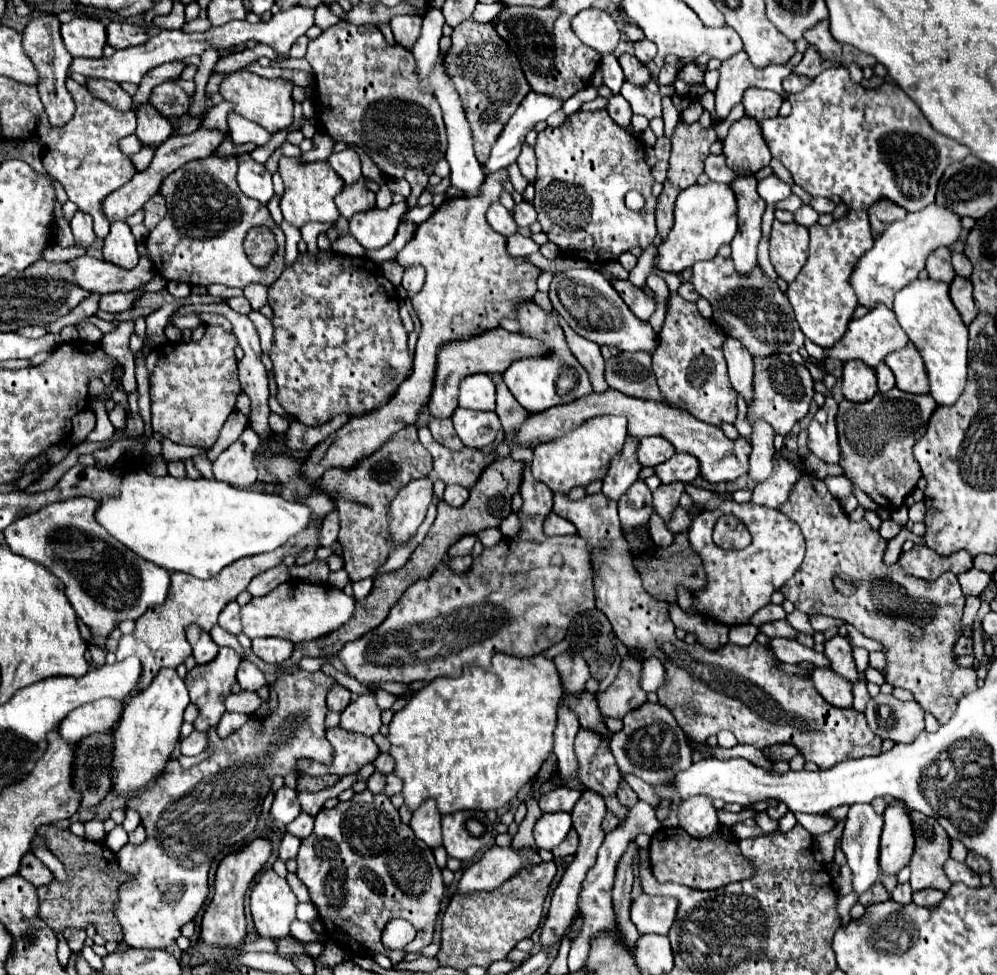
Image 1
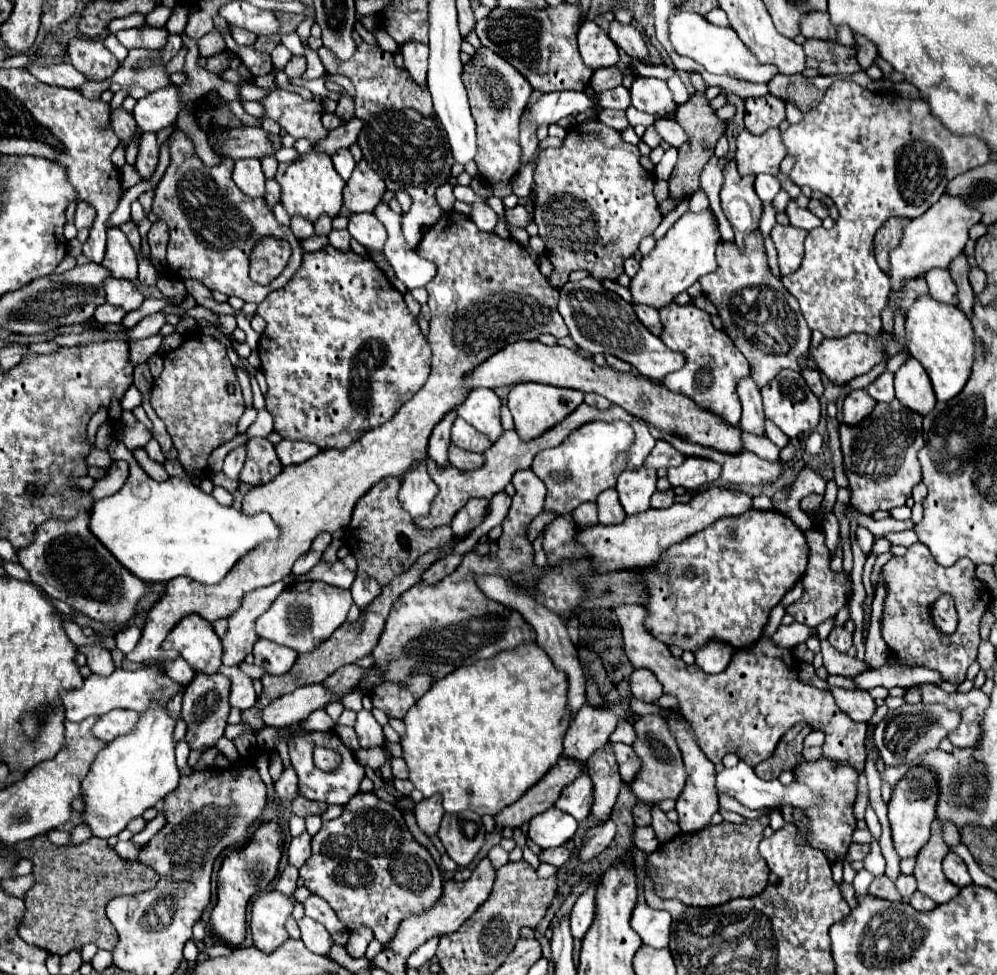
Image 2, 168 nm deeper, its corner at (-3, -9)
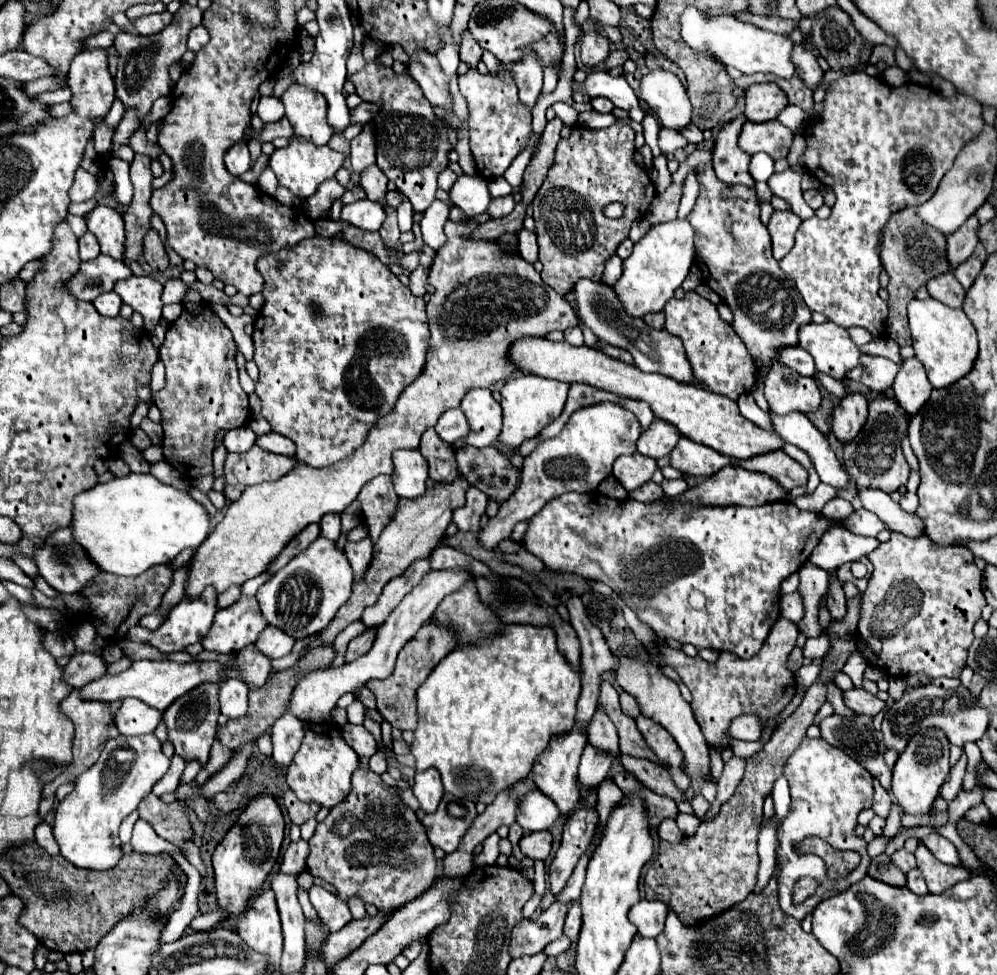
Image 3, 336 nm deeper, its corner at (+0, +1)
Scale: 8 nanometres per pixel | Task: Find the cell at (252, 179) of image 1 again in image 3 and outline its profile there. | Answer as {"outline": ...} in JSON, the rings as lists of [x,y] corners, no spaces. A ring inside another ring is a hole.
{"outline":[[[237,142],[229,152],[225,154],[225,166],[233,176],[241,176],[251,168],[251,154],[247,148],[247,142]]]}

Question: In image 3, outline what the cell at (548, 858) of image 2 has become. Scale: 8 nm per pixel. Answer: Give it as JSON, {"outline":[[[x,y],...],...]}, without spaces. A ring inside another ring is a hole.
{"outline":[[[531,832],[531,834],[525,834],[519,842],[521,846],[521,852],[527,856],[527,858],[533,858],[533,860],[545,860],[549,854],[551,854],[551,832]]]}

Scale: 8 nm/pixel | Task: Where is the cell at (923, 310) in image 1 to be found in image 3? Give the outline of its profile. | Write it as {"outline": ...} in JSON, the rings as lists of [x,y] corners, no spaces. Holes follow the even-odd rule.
{"outline":[[[935,298],[909,302],[909,328],[915,356],[923,362],[933,388],[945,388],[963,378],[977,358],[977,334],[963,310],[941,304]]]}

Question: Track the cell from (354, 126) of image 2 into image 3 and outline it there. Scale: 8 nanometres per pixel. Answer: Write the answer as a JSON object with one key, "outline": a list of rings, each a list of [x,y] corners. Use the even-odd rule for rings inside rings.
{"outline":[[[361,102],[357,108],[351,110],[351,122],[355,122],[355,124],[367,124],[377,110],[379,110],[379,108],[377,108],[375,104]]]}

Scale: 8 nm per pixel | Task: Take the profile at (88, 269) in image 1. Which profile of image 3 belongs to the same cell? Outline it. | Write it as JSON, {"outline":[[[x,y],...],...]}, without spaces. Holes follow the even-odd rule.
{"outline":[[[129,276],[115,284],[115,292],[125,304],[139,312],[145,320],[145,330],[151,332],[161,320],[163,286],[151,276]]]}

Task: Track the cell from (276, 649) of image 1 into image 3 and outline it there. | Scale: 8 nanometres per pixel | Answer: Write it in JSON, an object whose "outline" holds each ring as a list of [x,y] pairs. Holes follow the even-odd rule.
{"outline":[[[267,626],[259,636],[257,636],[257,650],[259,652],[265,652],[267,658],[281,658],[285,654],[291,652],[295,640],[291,636],[285,636],[285,632],[273,628],[273,626]]]}

